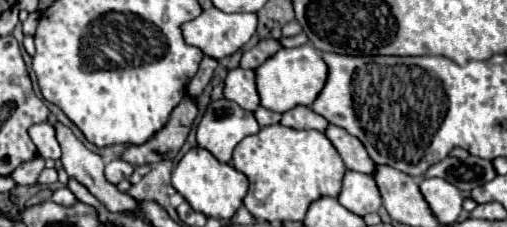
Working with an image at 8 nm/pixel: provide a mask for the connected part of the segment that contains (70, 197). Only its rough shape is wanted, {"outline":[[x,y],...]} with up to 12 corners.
{"outline":[[66,186],[54,190],[52,200],[62,206],[76,202]]}

